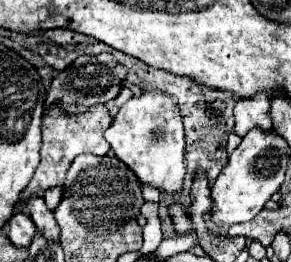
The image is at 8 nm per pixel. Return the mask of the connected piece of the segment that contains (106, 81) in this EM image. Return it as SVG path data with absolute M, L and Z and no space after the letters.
M100 53L96 57L82 55L72 63L72 67L66 67L52 79L50 91L46 95L44 111L48 111L52 103L60 103L60 109L66 115L80 115L80 111L88 111L88 107L94 107L98 103L106 105L110 99L118 95L124 79L126 79L126 69L118 61L114 61L110 53Z

